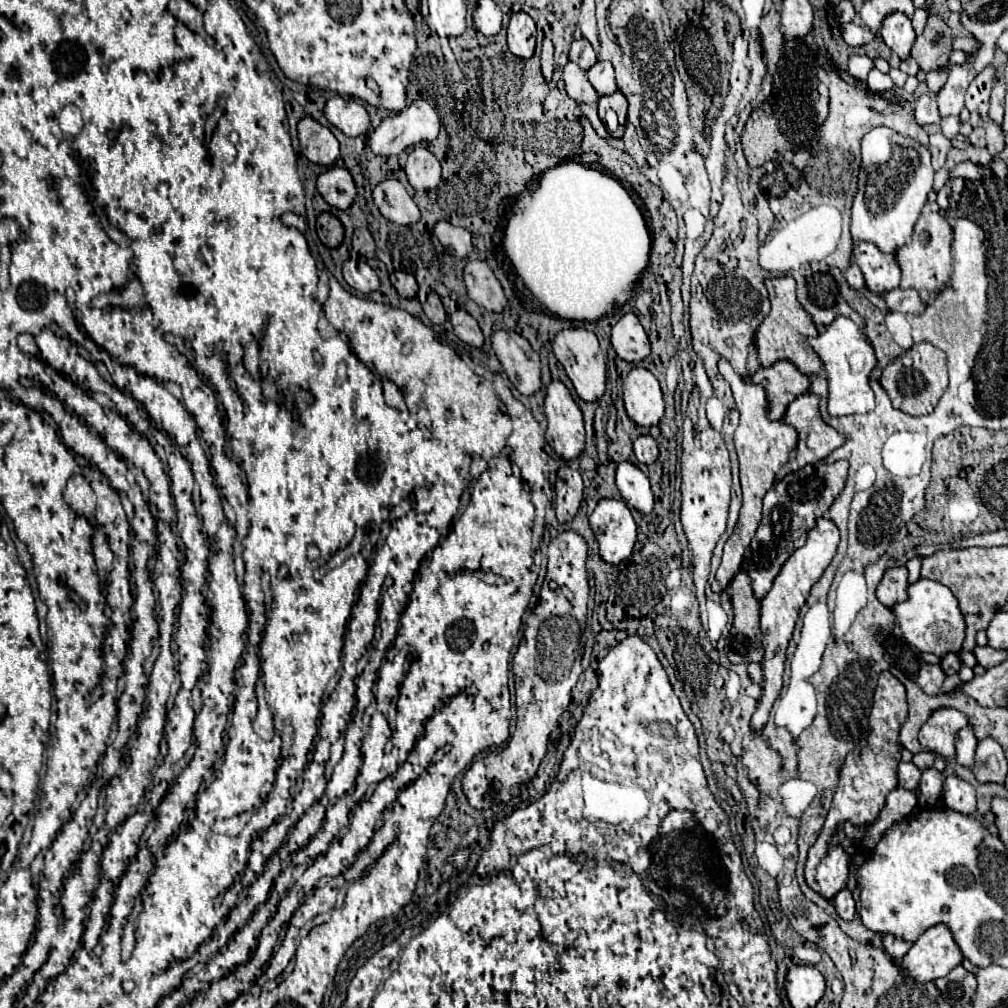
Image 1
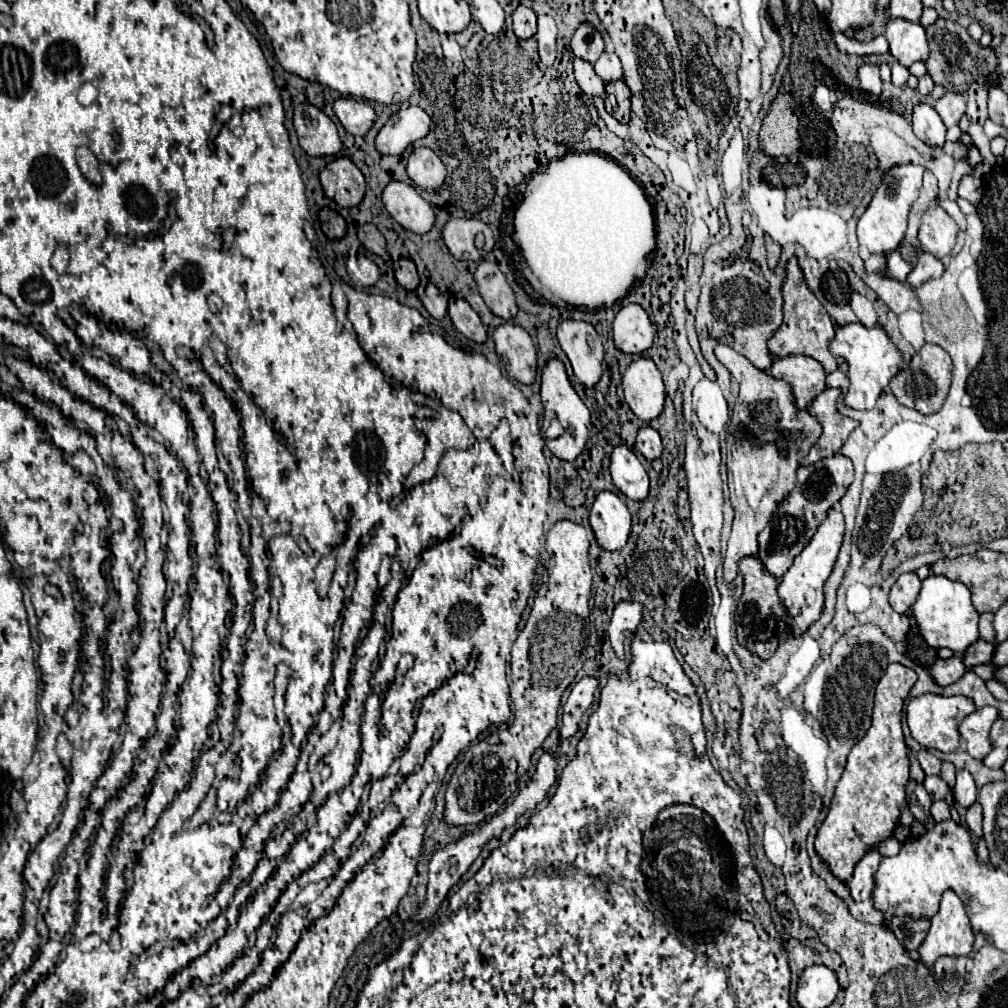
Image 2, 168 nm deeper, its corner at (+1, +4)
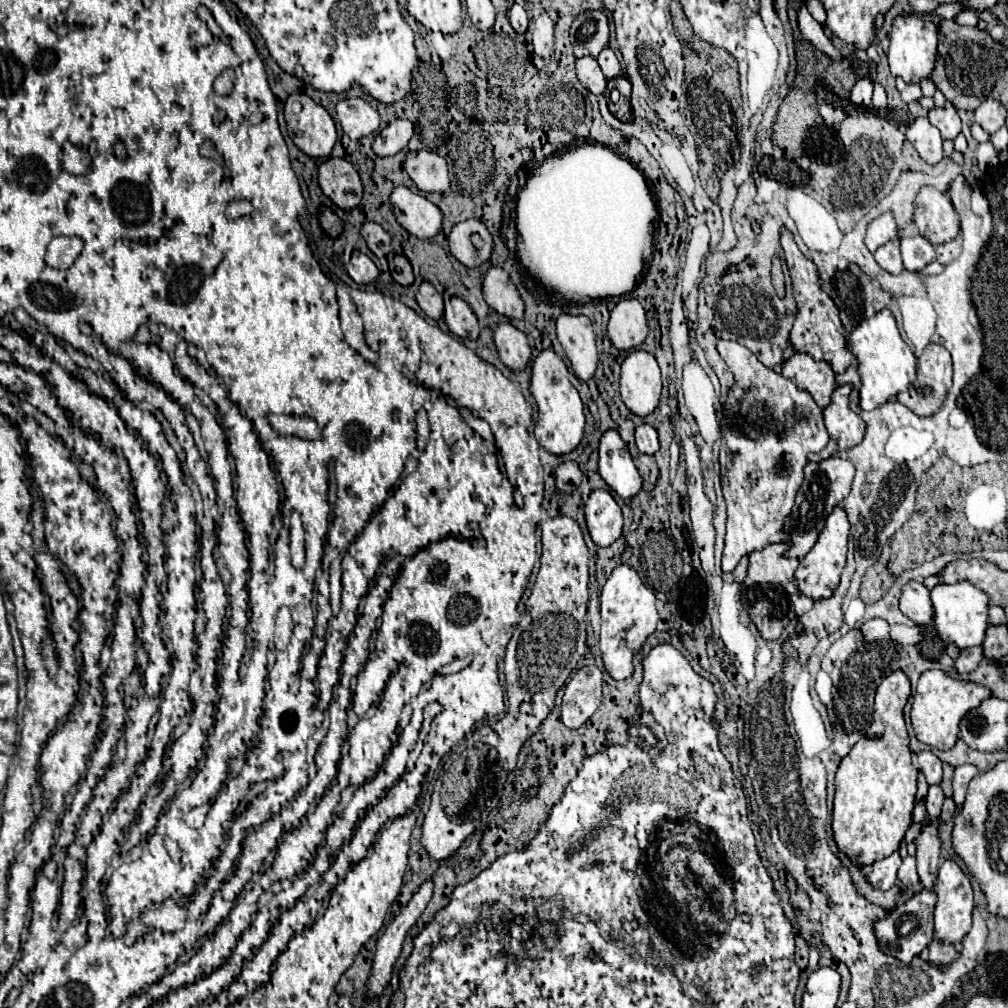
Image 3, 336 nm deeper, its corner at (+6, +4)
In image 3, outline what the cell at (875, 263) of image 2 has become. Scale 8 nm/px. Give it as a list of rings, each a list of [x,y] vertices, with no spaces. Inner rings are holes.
[[[892,240],[890,244],[880,246],[880,248],[876,250],[876,254],[874,254],[878,266],[884,268],[884,270],[890,272],[890,274],[900,274],[900,272],[904,270],[902,258],[900,258],[900,248],[898,248],[898,246],[900,246],[900,242],[898,242],[898,240]]]

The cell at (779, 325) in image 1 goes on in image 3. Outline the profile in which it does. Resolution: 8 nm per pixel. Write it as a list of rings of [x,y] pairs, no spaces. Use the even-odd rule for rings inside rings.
[[[782,230],[780,244],[784,248],[784,258],[788,264],[790,278],[792,278],[792,296],[794,296],[796,306],[798,306],[796,322],[792,326],[792,332],[790,332],[790,346],[794,348],[794,352],[806,352],[814,360],[828,362],[834,372],[844,372],[852,364],[854,356],[846,348],[846,338],[842,334],[842,322],[838,318],[838,308],[834,306],[830,296],[826,296],[826,292],[822,292],[822,288],[818,284],[818,274],[816,274],[814,262],[808,260],[798,250],[798,246],[796,246],[796,242],[788,230]]]

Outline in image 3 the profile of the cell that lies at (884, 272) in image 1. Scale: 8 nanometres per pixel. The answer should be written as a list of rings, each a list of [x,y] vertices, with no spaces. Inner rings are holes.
[[[922,236],[902,238],[900,250],[902,250],[904,268],[910,270],[910,272],[920,272],[926,264],[930,264],[936,258],[934,246]]]

